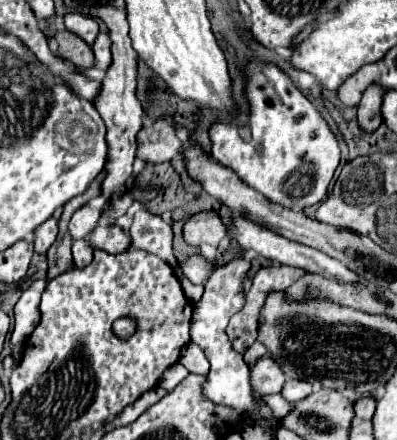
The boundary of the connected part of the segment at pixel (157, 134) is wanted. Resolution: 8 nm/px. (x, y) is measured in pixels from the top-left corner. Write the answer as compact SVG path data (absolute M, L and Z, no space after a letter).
M160 116L154 124L144 126L138 132L138 152L136 156L144 162L164 162L172 160L182 150L182 140L176 134L176 124Z

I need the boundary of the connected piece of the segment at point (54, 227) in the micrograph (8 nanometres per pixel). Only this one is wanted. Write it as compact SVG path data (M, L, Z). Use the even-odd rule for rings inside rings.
M54 218L46 220L34 234L34 250L36 254L40 256L46 256L48 248L54 244L56 240L56 234L58 234L58 222Z

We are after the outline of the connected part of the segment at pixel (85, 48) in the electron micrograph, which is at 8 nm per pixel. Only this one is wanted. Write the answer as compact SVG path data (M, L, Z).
M60 30L60 32L56 32L54 40L58 44L58 54L64 60L72 62L74 66L78 66L82 70L88 70L94 64L92 48L84 40L80 40L76 34L72 34L68 30Z

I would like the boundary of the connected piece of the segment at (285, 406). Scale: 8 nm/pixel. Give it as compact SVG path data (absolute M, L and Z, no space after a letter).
M272 394L272 396L266 396L264 402L274 410L274 416L280 420L282 416L286 416L290 410L292 410L292 402L286 402L280 394Z

